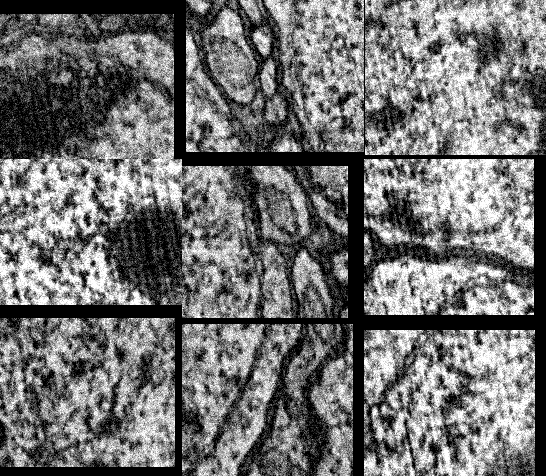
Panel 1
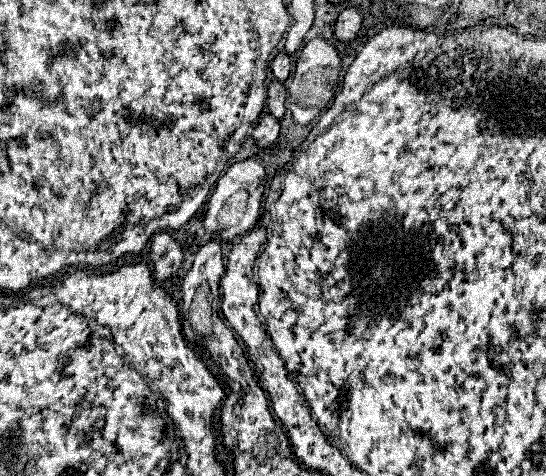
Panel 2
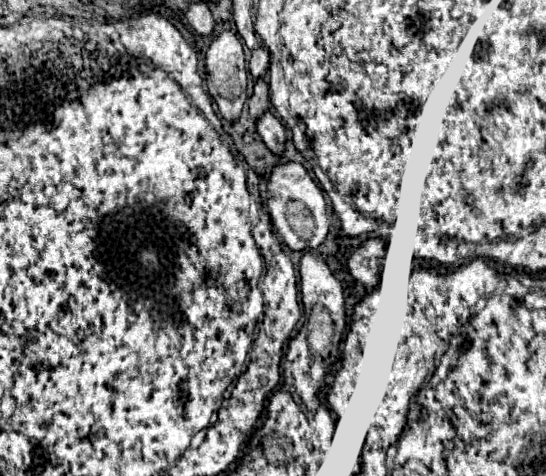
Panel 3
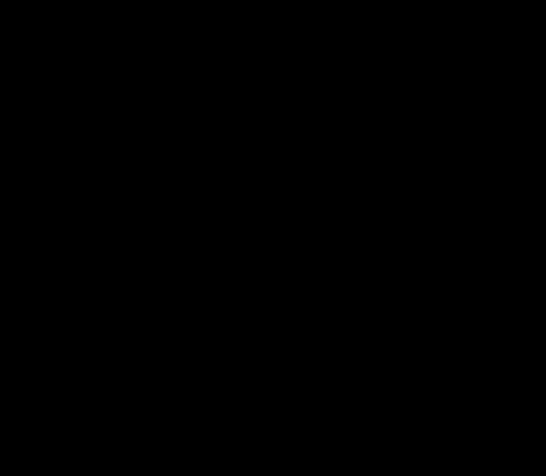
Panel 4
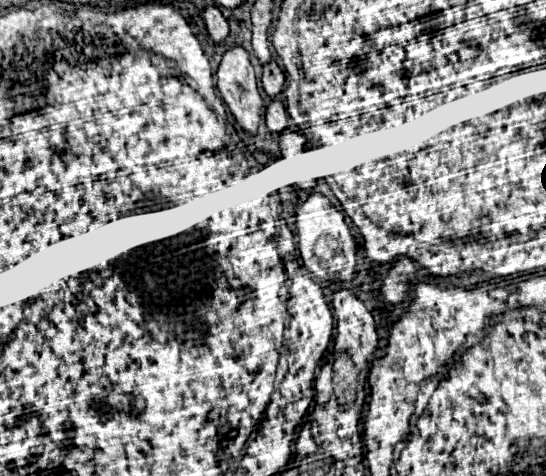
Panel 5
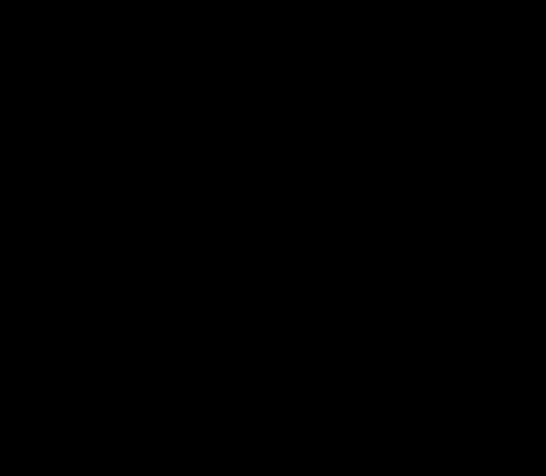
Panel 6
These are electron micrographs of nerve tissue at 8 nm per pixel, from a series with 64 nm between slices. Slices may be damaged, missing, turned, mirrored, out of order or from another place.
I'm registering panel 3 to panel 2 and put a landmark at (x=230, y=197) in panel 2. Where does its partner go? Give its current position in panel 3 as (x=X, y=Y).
(x=299, y=197)

